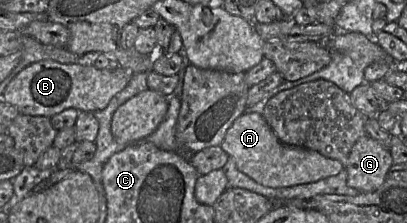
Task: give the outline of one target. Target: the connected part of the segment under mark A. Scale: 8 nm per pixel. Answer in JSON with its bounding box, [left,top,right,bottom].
[220,112,344,188]

